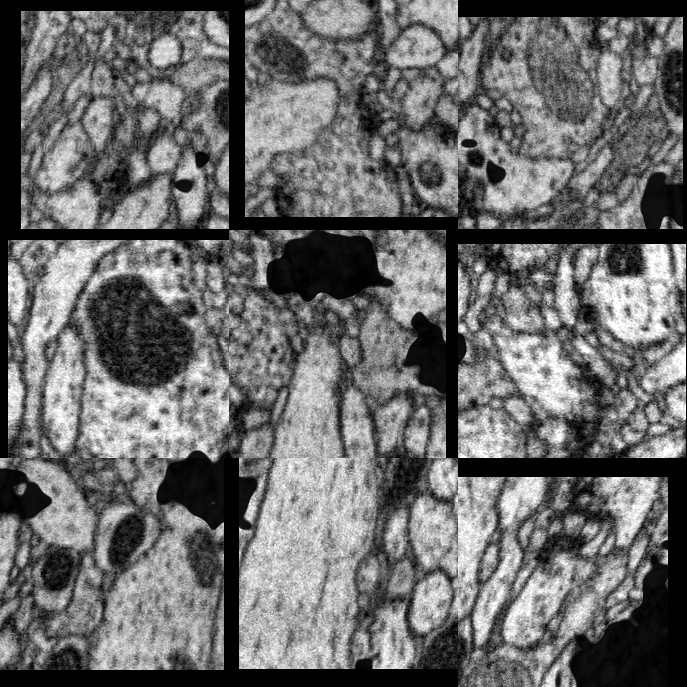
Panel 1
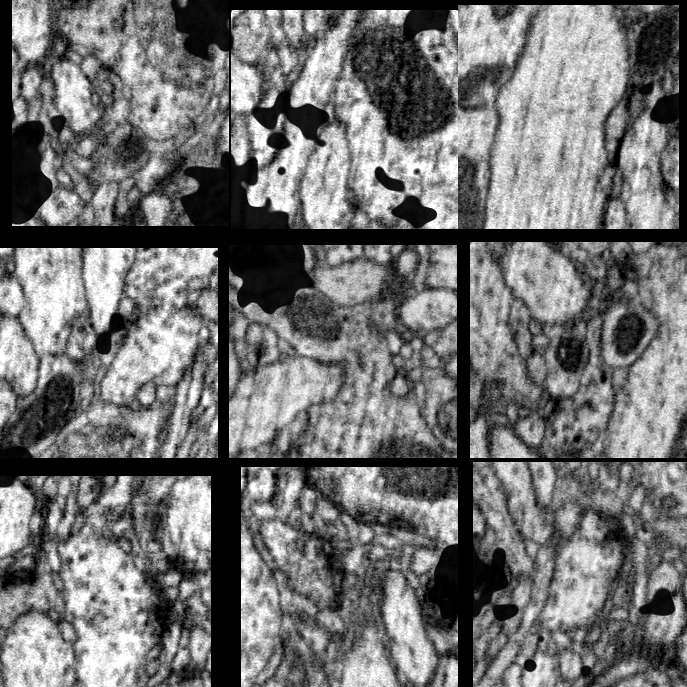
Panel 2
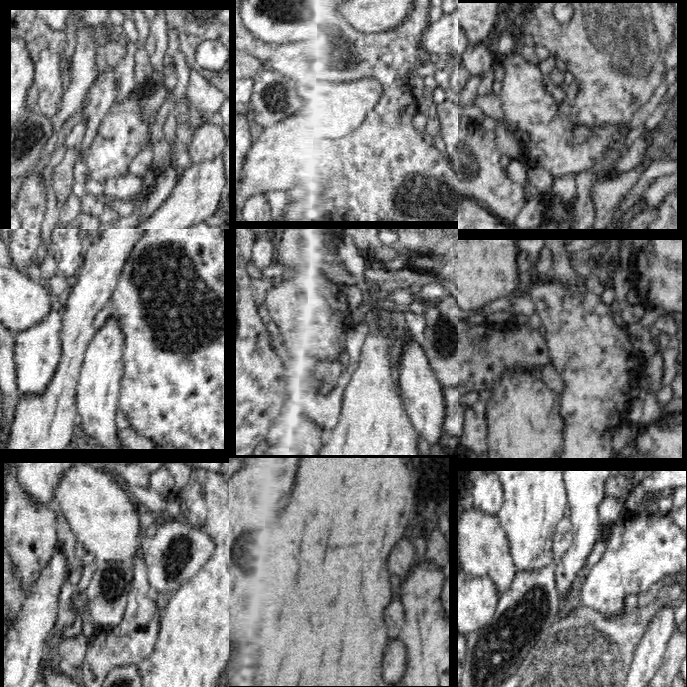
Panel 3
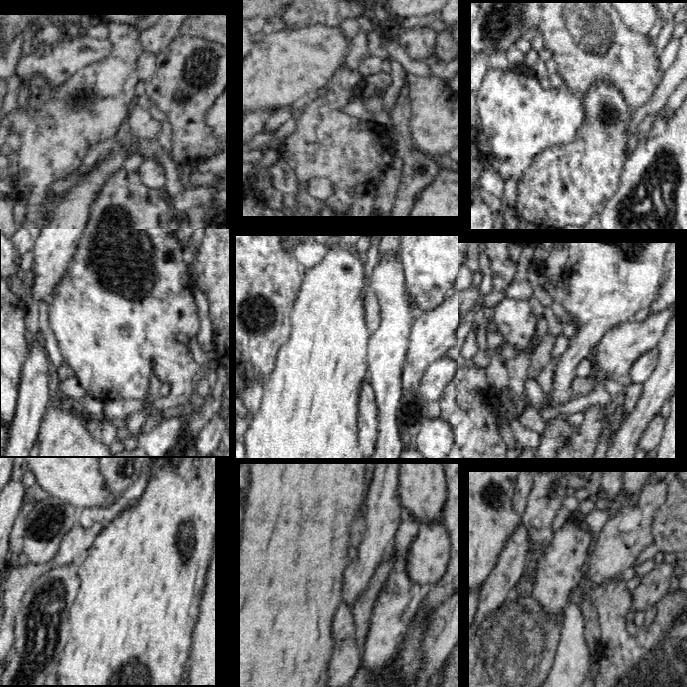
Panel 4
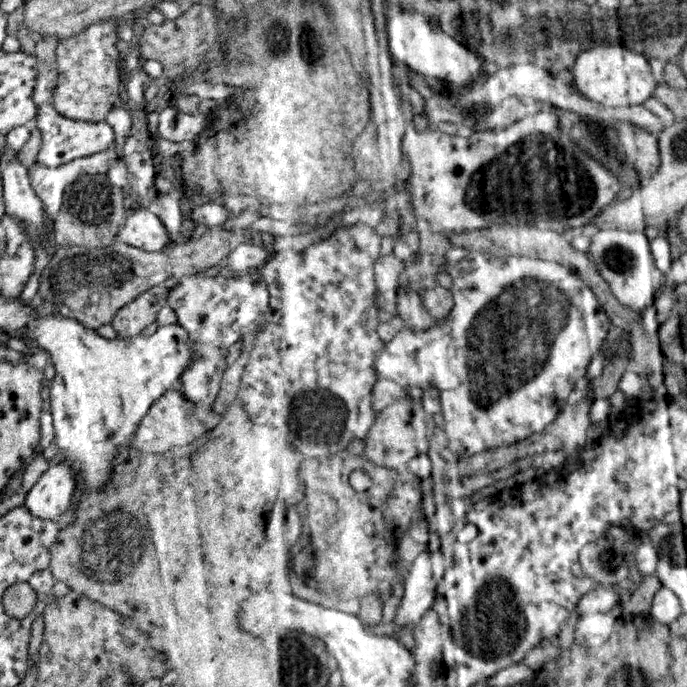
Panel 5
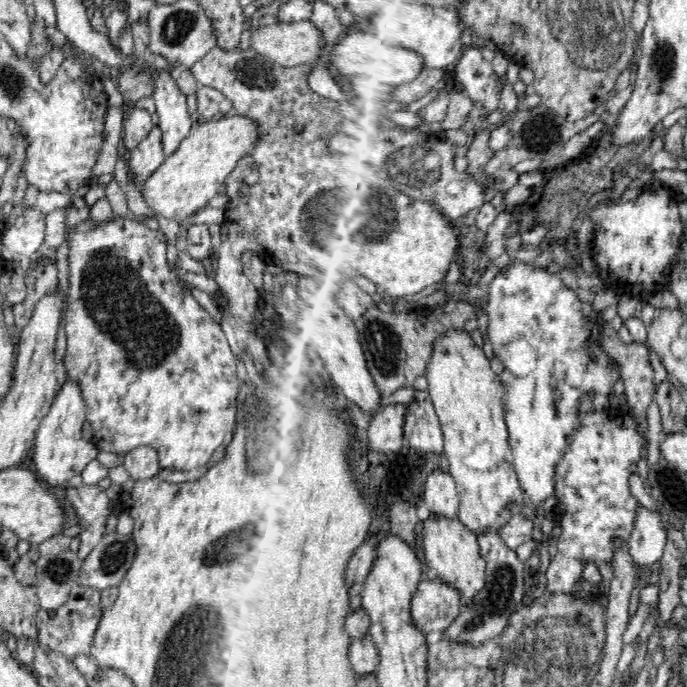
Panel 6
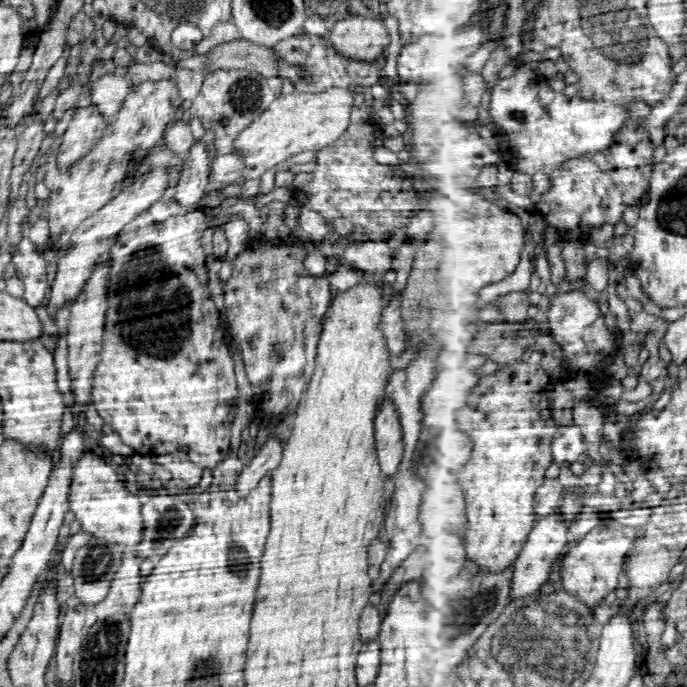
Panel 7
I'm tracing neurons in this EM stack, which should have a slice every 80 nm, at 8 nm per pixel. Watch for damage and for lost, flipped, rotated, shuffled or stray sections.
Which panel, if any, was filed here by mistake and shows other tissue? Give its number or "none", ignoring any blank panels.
5

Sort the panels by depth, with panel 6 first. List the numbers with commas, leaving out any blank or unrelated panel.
6, 2, 3, 1, 7, 4

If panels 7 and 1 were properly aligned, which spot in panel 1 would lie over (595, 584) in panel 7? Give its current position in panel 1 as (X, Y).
(532, 633)

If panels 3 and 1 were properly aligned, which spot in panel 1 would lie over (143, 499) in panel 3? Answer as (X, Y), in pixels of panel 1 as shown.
(88, 487)

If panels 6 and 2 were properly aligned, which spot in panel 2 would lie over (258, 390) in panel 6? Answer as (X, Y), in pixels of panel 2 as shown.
(301, 630)

